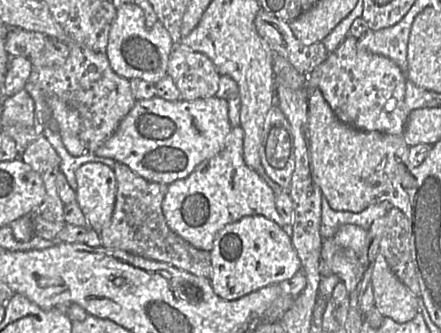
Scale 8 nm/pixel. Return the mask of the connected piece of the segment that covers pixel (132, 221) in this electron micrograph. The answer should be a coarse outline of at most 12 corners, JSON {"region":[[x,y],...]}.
{"region":[[122,163],[101,246],[210,278],[210,251],[167,225],[168,185]]}

